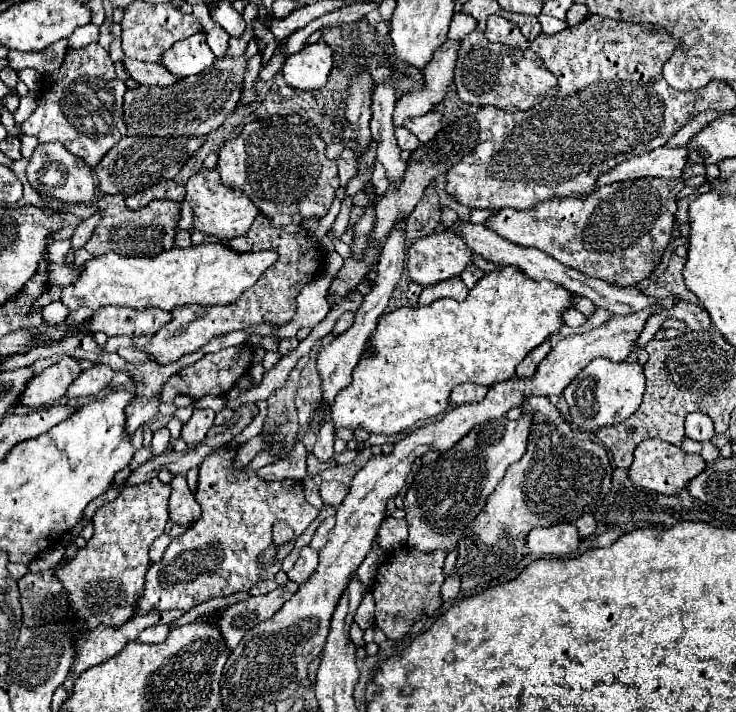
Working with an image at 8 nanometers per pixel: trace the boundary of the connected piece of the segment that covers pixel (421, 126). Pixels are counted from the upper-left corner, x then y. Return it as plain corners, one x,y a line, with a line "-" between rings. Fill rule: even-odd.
430,110
430,112
424,114
424,116
410,118
408,122
404,122
404,128
408,128
412,134
416,134
420,142
428,142
428,140
434,138
436,132
442,128
440,120
442,120
442,114
436,112
436,110

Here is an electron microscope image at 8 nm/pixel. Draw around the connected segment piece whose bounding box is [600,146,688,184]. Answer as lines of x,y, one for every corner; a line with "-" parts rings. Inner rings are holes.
662,146
640,158
632,158
628,162
618,164
610,172
600,176
600,184
612,184
620,180
634,180
634,178
666,178
676,180
682,176
684,168
688,166
688,148
686,146

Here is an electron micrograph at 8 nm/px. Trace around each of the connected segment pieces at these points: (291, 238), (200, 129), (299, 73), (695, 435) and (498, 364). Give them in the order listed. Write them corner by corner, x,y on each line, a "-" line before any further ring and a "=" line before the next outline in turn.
262,214
256,216
256,220
252,222
250,230
244,236
232,238
228,244
238,252
258,252
270,248
276,250
280,258
266,270
266,274
256,282
256,286
246,290
236,302
228,306
178,306
176,310
172,310
170,312
172,320
154,334
154,338
146,348
146,352
150,352
158,364
170,364
188,352
196,352
214,336
222,336
234,330
244,330
252,324
262,324
262,322
278,326
288,324
296,310
296,294
298,294
296,284
304,284
316,278
324,264
324,250
320,242
316,242
312,232
304,230
302,226
284,226
276,230
=
248,46
238,58
214,60
214,64
196,76
188,76
174,86
138,86
128,88
124,94
124,122
128,136
162,136
162,138
200,138
216,130
226,116
236,108
244,86
244,70
256,48
=
316,42
288,56
282,66
282,74
288,86
302,92
310,92
320,90
326,84
332,64
332,48
322,42
=
692,412
686,418
686,436
698,442
706,442
710,440
714,434
712,430
712,420
700,412
=
506,266
506,268
498,268
496,272
486,274
486,276
468,292
468,298
466,298
464,302
456,302
456,300
436,300
436,302
432,302
432,304
428,304
428,306
418,306
418,308
408,308
408,306
404,306
404,308
398,308
398,310
394,310
394,312
390,312
390,314
382,314
380,320
378,320
378,328
376,328
374,336
368,340
368,346
366,346
366,350
362,352
360,362
358,362
358,366
356,366
354,372
352,372
352,382
350,382
350,386
346,386
344,390
340,390
340,394
336,394
336,398
334,398
332,404
328,404
328,402
324,402
324,400
320,398
318,410
314,412
314,418
312,418
310,426
316,424
316,422
320,422
320,424
322,424
322,422
332,422
336,430
338,430
338,428
350,428
350,430
362,428
362,430
366,430
366,432
370,432
370,434
398,434
398,432
408,430
410,426
414,426
414,424
420,422
420,420
428,420
428,418
440,416
442,412
446,412
446,408
448,408
448,404
450,404
450,392
452,392
452,388
454,388
456,384
476,382
476,384
492,386
494,382
502,382
502,380
512,378
512,376
516,374
516,366
526,358
526,354
528,354
530,350
534,350
536,346
540,346
548,336
552,336
552,334
558,332
558,328
562,326
560,314
562,314
562,310
572,308
572,296
574,296
574,294
568,292
568,290
564,290
560,284
554,284
554,282
534,282
534,280
526,278
518,268

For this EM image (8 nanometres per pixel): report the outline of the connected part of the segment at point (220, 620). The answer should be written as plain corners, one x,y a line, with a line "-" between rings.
288,582
286,586
278,586
270,594
250,596
248,600
236,602
230,608
208,614
208,622
212,622
220,630
228,652
232,652
250,628
272,618
282,608
282,604
294,596
296,590
298,590
298,584

